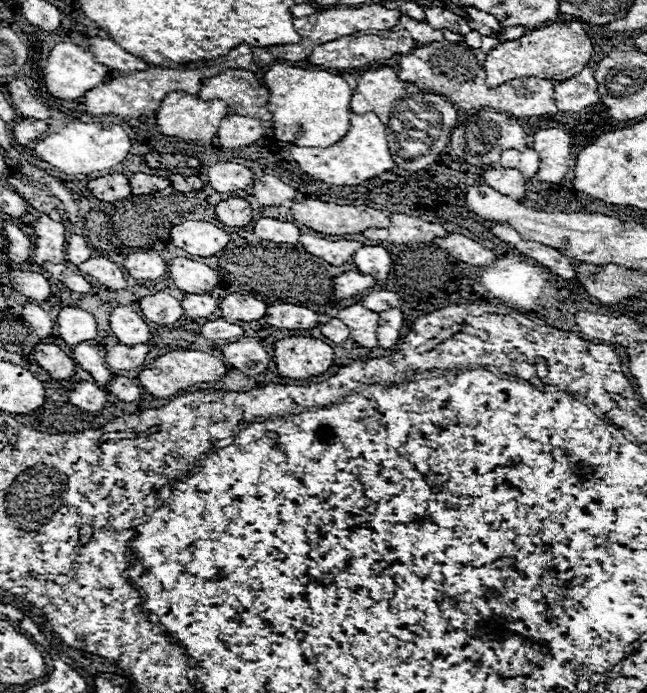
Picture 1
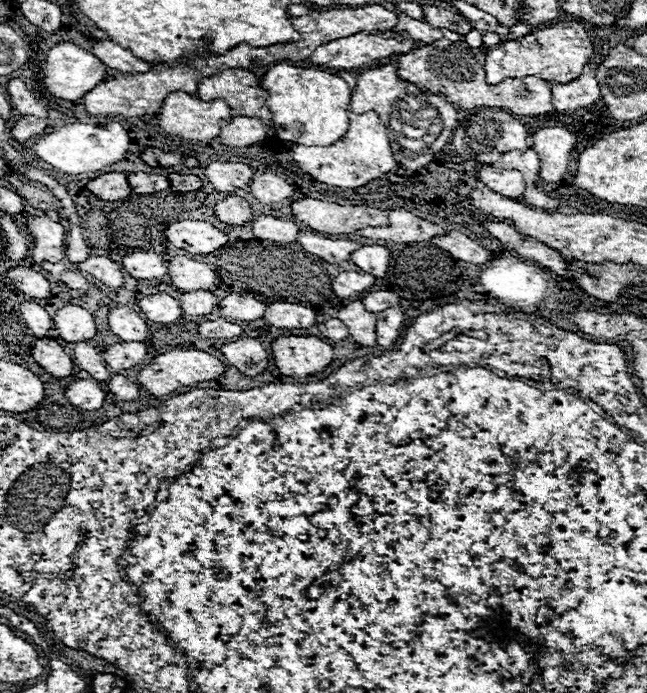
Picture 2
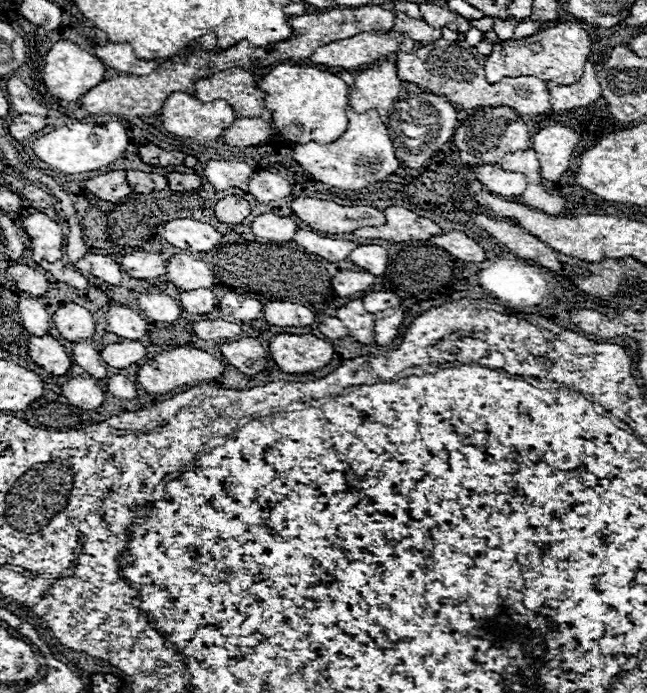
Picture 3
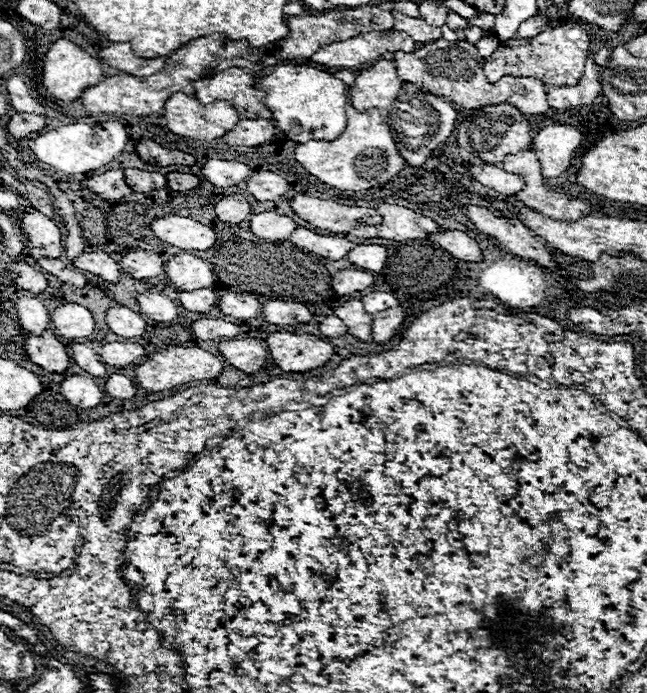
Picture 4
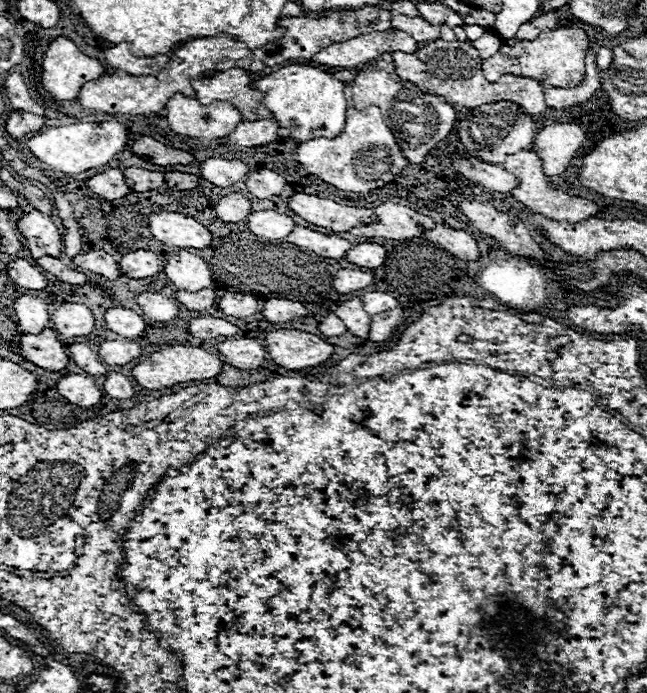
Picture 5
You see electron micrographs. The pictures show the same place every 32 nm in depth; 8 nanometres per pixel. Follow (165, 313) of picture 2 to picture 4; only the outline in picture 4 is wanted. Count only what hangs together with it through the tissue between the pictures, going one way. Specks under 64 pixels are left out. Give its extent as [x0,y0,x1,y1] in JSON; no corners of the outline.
[138,292,178,322]

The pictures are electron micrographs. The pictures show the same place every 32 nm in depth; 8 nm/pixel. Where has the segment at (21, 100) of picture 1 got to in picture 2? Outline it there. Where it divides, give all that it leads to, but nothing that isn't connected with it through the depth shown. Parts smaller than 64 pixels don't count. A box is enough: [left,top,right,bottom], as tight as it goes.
[8,78,48,118]

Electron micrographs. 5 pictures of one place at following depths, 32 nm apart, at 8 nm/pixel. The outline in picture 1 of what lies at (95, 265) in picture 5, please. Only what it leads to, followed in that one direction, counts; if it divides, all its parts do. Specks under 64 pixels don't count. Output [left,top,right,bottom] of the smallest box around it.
[78,258,126,290]

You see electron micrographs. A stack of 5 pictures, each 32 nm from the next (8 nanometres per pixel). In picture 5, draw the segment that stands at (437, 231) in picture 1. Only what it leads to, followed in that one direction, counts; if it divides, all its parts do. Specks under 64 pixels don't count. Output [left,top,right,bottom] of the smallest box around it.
[350,200,434,240]

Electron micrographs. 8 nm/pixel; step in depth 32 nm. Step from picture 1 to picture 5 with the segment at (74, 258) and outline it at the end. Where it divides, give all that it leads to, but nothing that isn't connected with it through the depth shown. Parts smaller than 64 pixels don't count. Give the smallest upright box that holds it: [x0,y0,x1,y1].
[64,220,83,259]

